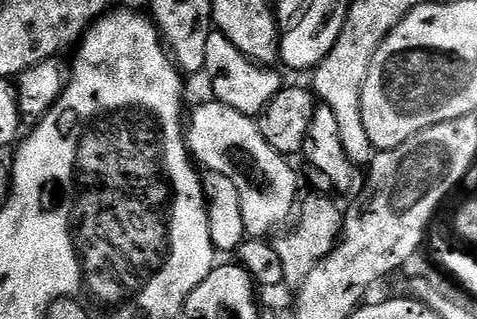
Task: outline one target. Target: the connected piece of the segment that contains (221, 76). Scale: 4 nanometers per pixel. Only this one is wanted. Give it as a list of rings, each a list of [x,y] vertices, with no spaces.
[[[212,31],[206,42],[206,62],[204,63],[203,75],[208,76],[208,84],[212,87],[211,95],[219,104],[230,106],[238,110],[238,114],[256,118],[261,112],[270,106],[270,102],[280,93],[282,81],[276,73],[277,69],[272,66],[256,64],[230,38],[226,38],[218,31]]]

